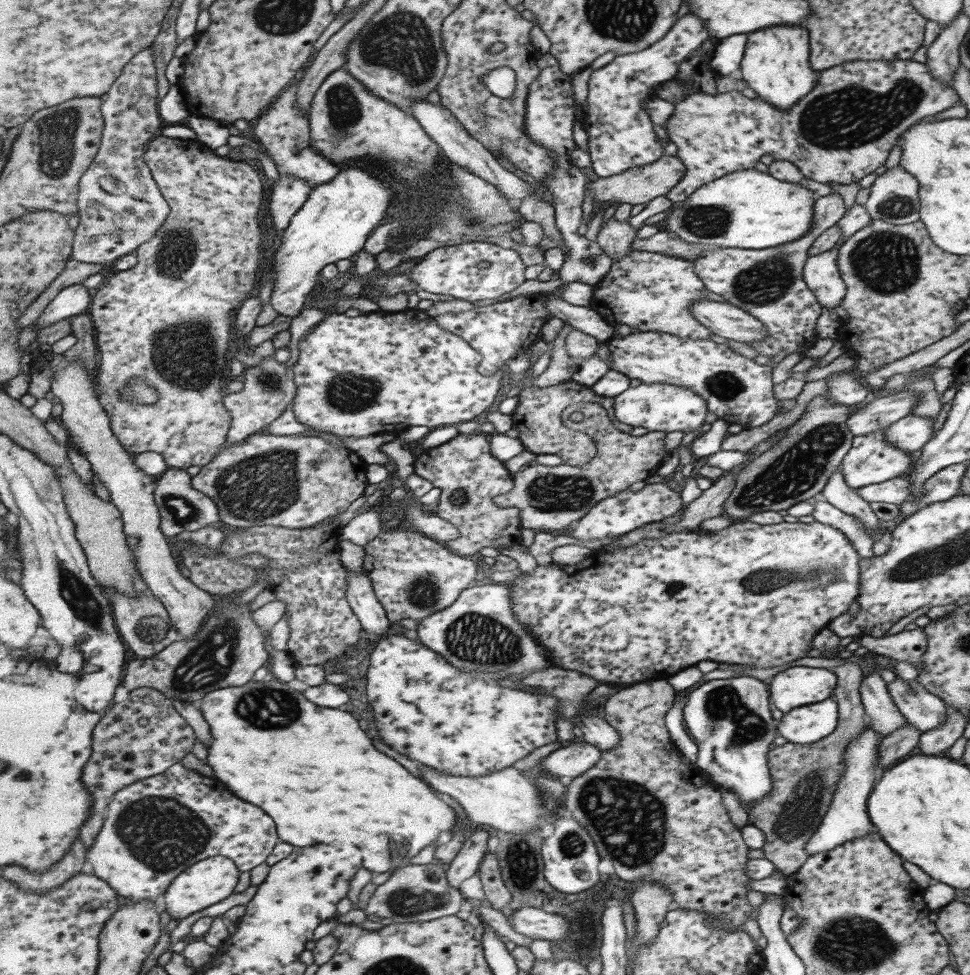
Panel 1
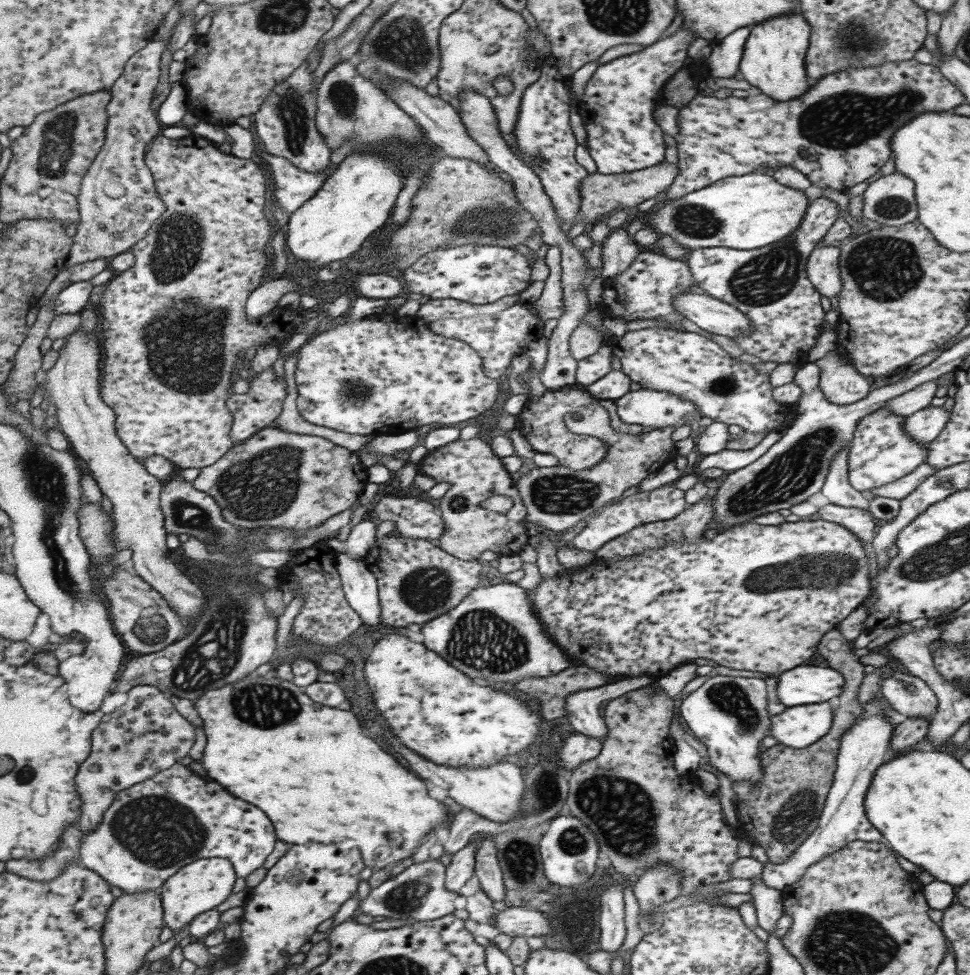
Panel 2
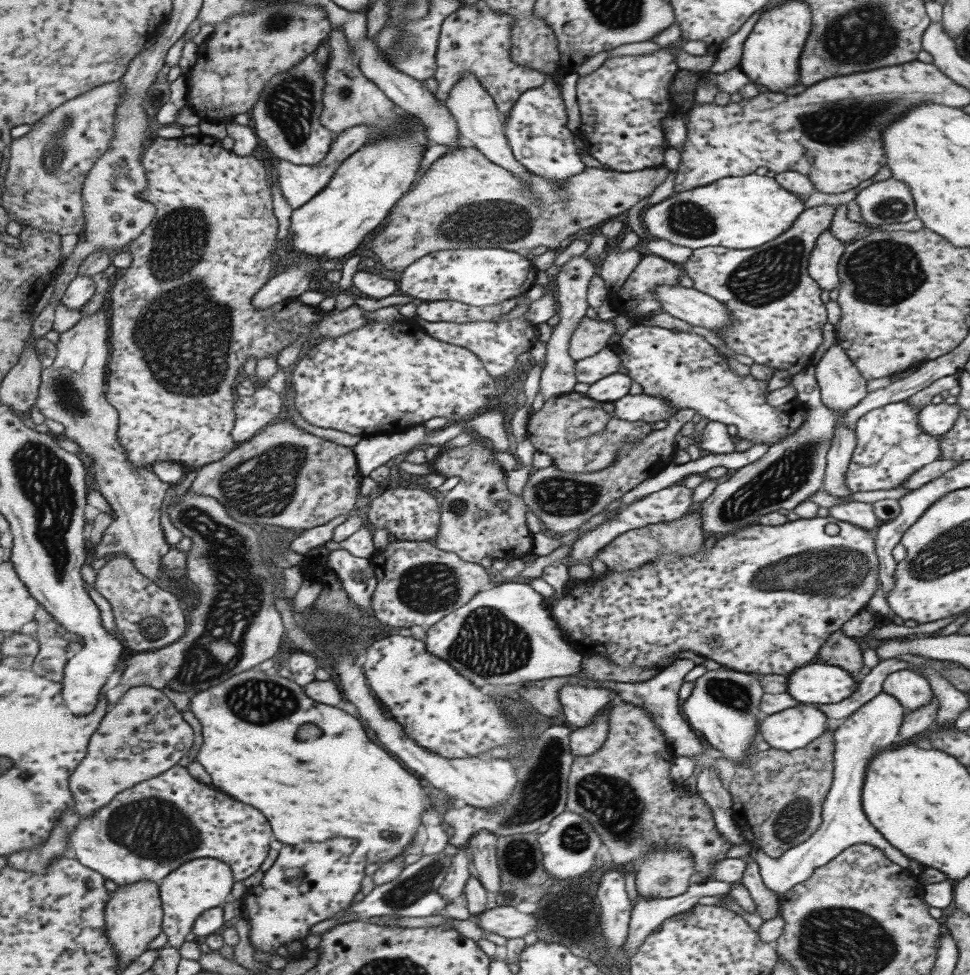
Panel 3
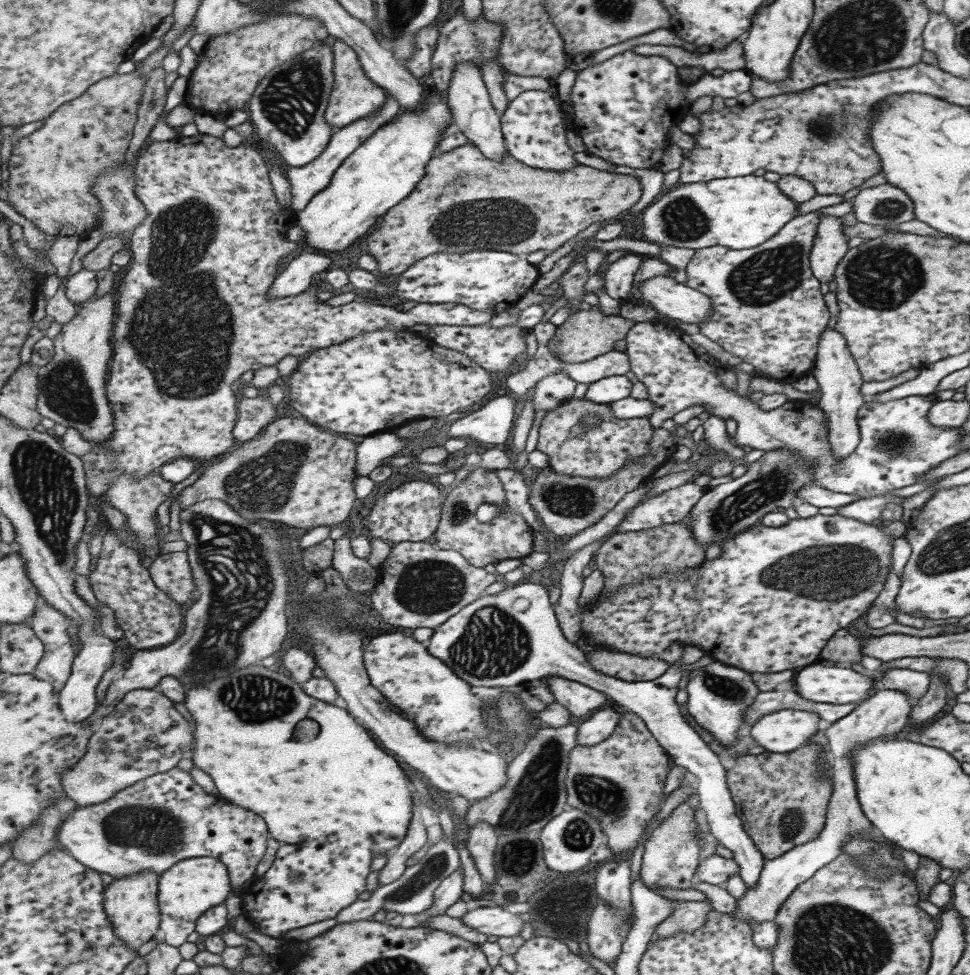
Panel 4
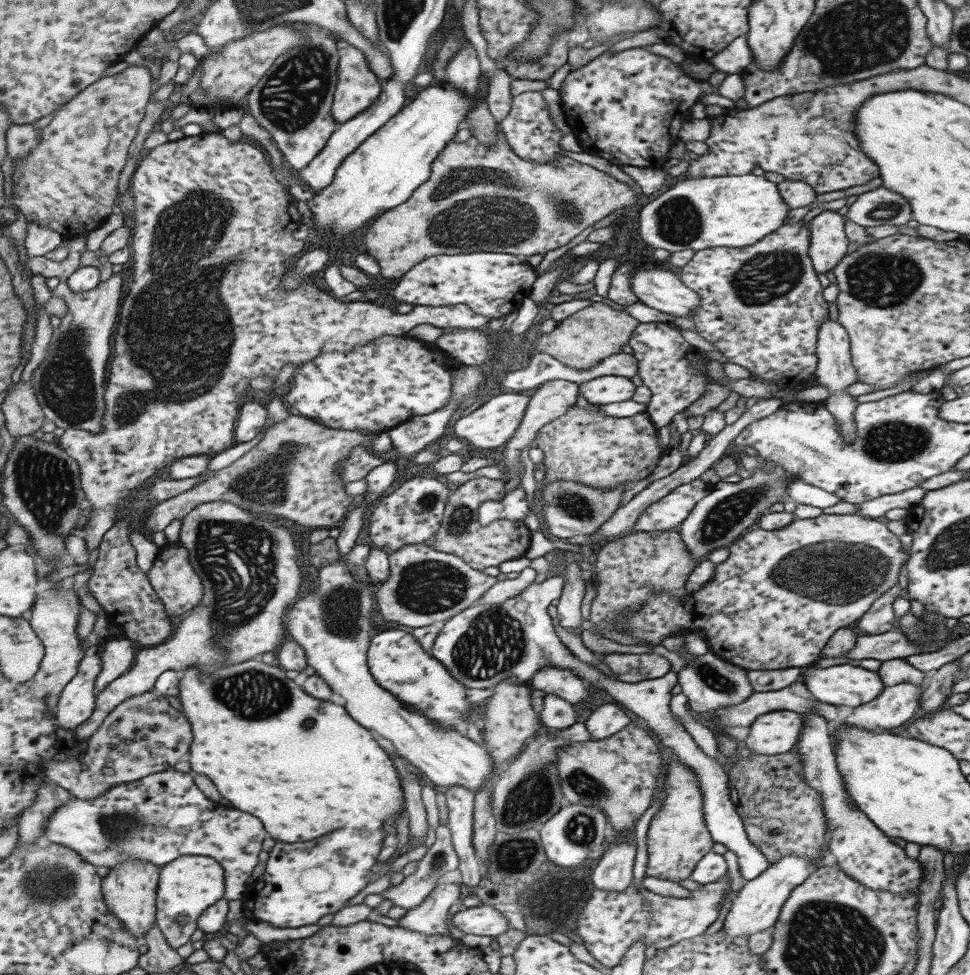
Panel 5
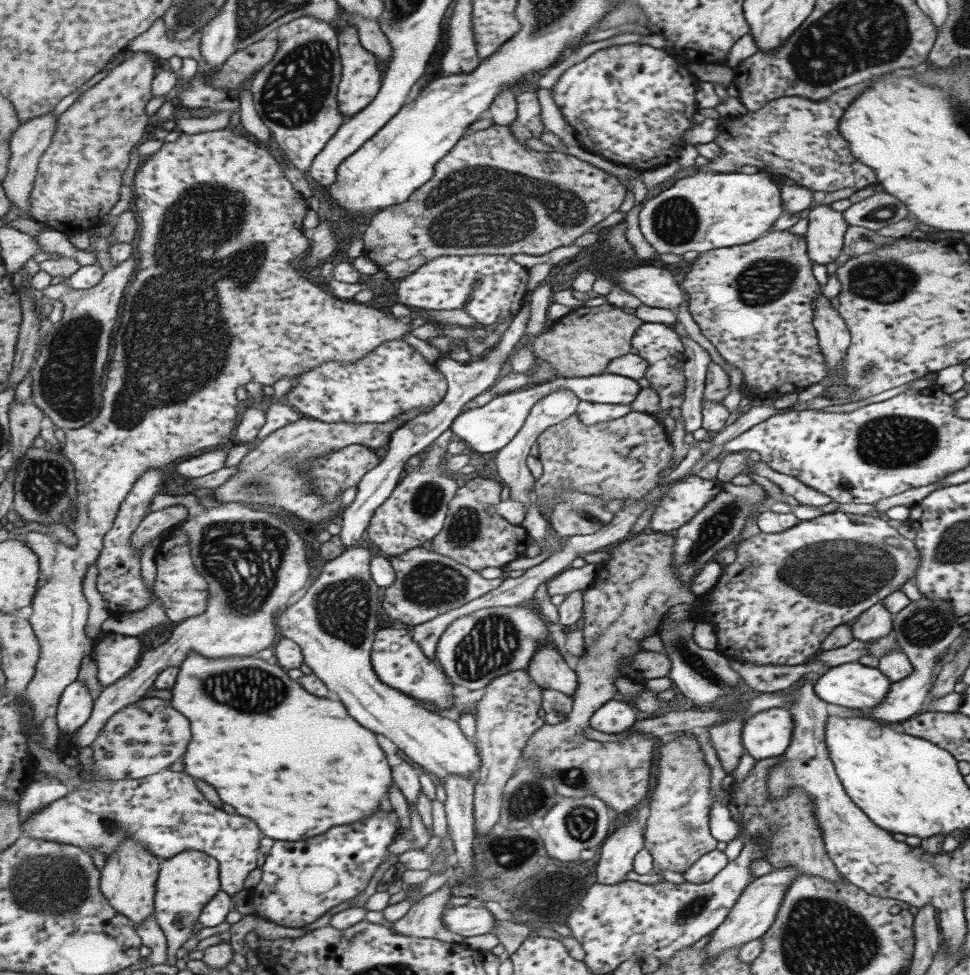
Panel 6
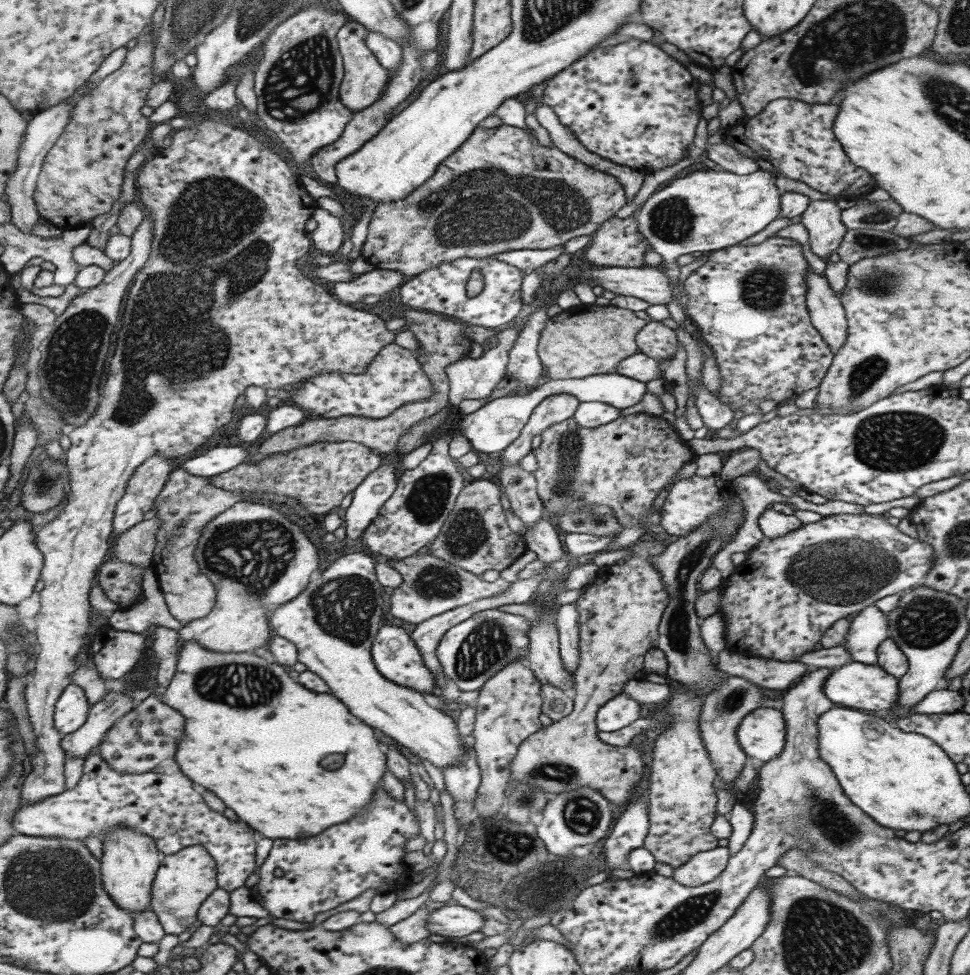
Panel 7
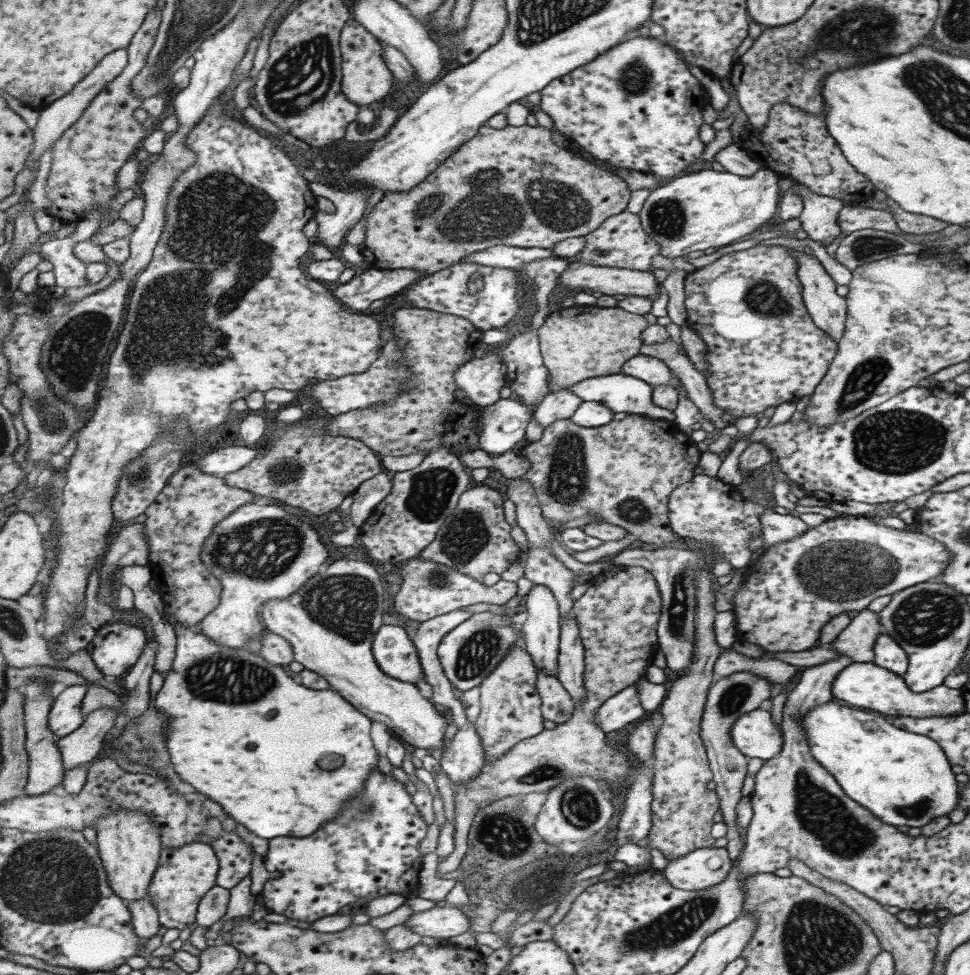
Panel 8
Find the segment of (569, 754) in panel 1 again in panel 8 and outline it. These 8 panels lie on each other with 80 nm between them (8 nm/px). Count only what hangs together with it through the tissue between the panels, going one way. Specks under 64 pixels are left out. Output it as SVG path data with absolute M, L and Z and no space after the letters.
M633 684L626 686L596 708L594 721L604 733L631 727L643 716L644 708L640 705L637 687Z

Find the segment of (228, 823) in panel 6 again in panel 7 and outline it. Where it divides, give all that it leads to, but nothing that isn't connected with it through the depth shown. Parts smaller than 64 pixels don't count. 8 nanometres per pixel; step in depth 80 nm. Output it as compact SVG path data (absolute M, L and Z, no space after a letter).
M94 748L85 758L84 773L80 782L73 789L67 789L61 794L50 796L45 800L21 805L16 810L13 822L14 828L21 834L29 836L65 837L68 839L81 839L95 836L104 843L105 837L116 826L131 827L146 835L155 837L157 848L163 857L177 854L191 846L205 846L211 856L218 862L218 884L231 892L245 886L247 878L255 873L258 863L258 836L255 830L245 822L233 822L227 816L213 812L207 807L203 796L195 790L193 780L187 778L183 772L171 774L146 772L143 774L124 773L115 770L107 759Z

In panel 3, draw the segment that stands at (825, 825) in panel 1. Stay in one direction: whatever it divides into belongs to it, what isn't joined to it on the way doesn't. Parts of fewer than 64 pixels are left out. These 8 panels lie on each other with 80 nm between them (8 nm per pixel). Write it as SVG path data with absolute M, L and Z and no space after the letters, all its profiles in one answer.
M879 692L862 704L843 720L843 723L832 730L832 783L823 801L817 830L797 846L793 846L779 858L766 856L759 849L750 849L749 856L757 864L758 874L767 891L782 898L783 894L795 885L805 881L815 868L821 867L845 848L855 844L867 844L883 852L883 855L894 864L904 869L909 866L909 859L899 850L887 844L887 840L877 832L877 829L866 819L861 808L861 787L866 766L870 758L879 750L893 747L899 738L898 732L905 715L899 701L886 692Z

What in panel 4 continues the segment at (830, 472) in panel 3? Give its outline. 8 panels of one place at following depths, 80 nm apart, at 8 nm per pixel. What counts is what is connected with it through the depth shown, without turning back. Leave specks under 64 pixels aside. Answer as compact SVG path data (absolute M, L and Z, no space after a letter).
M825 327L820 334L813 367L809 370L813 376L815 387L819 392L818 408L826 415L827 442L831 454L836 458L844 459L859 443L856 414L864 404L865 397L860 394L863 383L858 367L850 355L847 343L842 334L834 327Z

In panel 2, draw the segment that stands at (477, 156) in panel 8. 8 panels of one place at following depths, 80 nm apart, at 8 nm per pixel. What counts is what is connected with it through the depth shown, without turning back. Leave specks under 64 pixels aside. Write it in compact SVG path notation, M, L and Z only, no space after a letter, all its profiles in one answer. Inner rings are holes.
M442 155L442 159L432 166L424 183L414 194L410 202L410 215L406 221L397 230L391 230L391 234L388 234L387 262L391 262L402 273L410 266L414 266L423 255L441 247L485 244L512 249L516 244L523 244L530 234L542 236L542 230L536 218L518 201L512 183L500 179L500 174L495 169L479 166L473 160ZM662 161L654 166L634 170L631 172L622 172L621 174L606 174L600 172L589 173L585 178L580 180L578 193L580 196L579 210L572 220L572 223L561 223L557 218L560 230L567 231L577 222L587 223L589 221L596 222L600 217L611 215L616 209L621 207L633 208L643 200L653 198L657 193L672 184L675 175L678 174L677 164L668 164Z

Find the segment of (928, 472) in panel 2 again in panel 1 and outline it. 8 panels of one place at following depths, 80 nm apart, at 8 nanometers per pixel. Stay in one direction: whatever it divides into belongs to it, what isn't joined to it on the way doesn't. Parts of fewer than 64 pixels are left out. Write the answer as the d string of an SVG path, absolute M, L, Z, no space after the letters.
M906 475L895 477L877 484L862 486L856 491L861 500L865 500L868 504L887 502L899 506L910 496L910 478Z

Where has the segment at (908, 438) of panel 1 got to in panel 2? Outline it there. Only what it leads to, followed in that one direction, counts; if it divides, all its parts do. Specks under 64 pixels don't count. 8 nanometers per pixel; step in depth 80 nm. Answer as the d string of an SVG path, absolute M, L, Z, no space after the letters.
M928 406L904 417L903 432L913 438L917 444L928 444L933 441L945 427L950 412L941 407Z

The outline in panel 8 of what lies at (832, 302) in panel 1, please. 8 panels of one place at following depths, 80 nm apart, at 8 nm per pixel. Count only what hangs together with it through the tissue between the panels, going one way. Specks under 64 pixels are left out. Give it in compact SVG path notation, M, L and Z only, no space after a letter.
M797 182L788 192L801 197L802 211L798 216L807 237L827 246L840 232L837 215L844 205L842 201L811 192Z

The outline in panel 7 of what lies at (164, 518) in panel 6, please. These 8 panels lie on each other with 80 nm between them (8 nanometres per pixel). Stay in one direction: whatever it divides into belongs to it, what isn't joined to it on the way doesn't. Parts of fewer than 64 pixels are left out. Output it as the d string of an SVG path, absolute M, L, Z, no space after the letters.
M155 515L123 533L114 546L114 556L121 562L138 564L144 569L152 566L157 548L157 533L162 520Z

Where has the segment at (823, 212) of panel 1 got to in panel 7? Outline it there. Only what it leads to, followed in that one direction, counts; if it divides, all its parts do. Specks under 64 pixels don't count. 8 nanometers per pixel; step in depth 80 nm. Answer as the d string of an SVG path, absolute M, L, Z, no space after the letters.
M767 237L757 245L739 246L737 244L709 251L709 256L705 262L697 264L694 268L689 268L688 276L683 279L683 290L685 290L687 296L686 312L691 322L695 324L700 332L700 338L710 347L714 355L715 365L719 369L721 386L717 387L717 396L715 398L733 411L737 411L741 406L745 405L759 407L759 404L766 400L773 400L778 404L785 399L796 398L798 395L803 394L803 392L817 387L831 365L833 354L827 343L821 338L819 332L810 323L808 310L805 306L806 284L804 274L809 267L801 255L802 250L803 246L799 245L797 241L782 237Z

